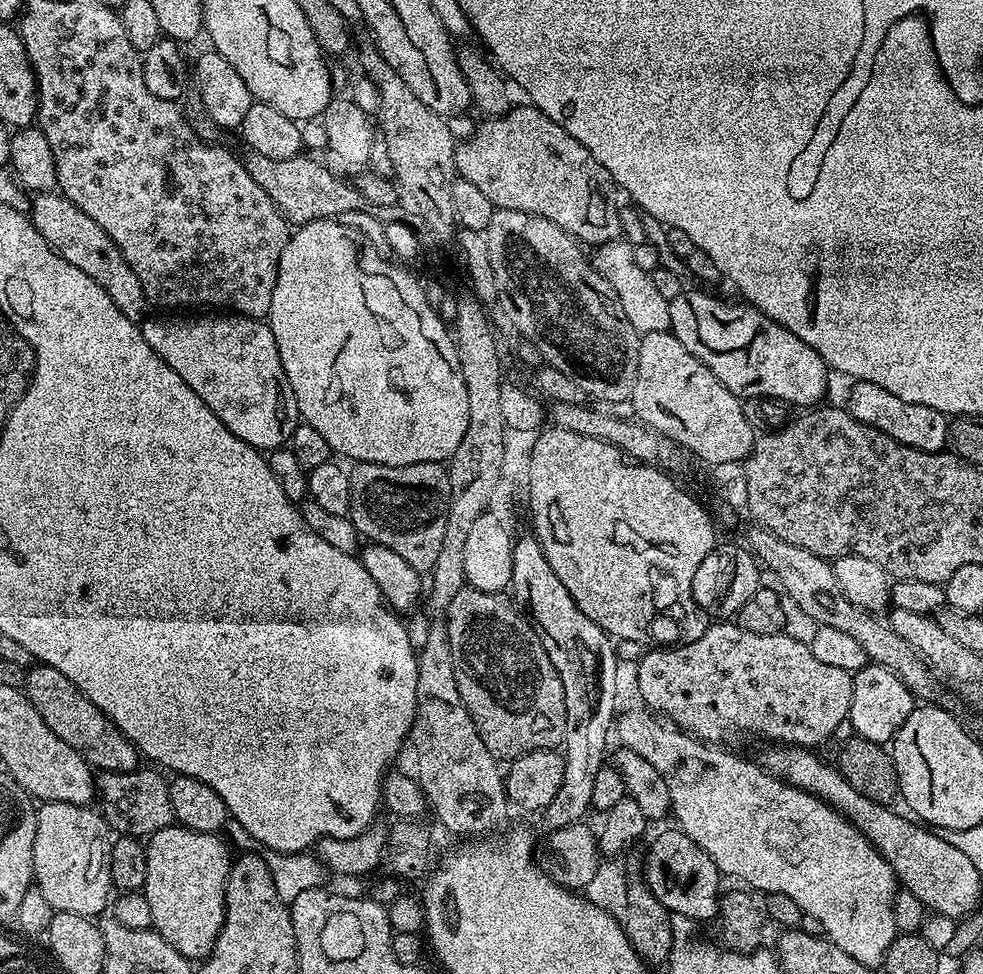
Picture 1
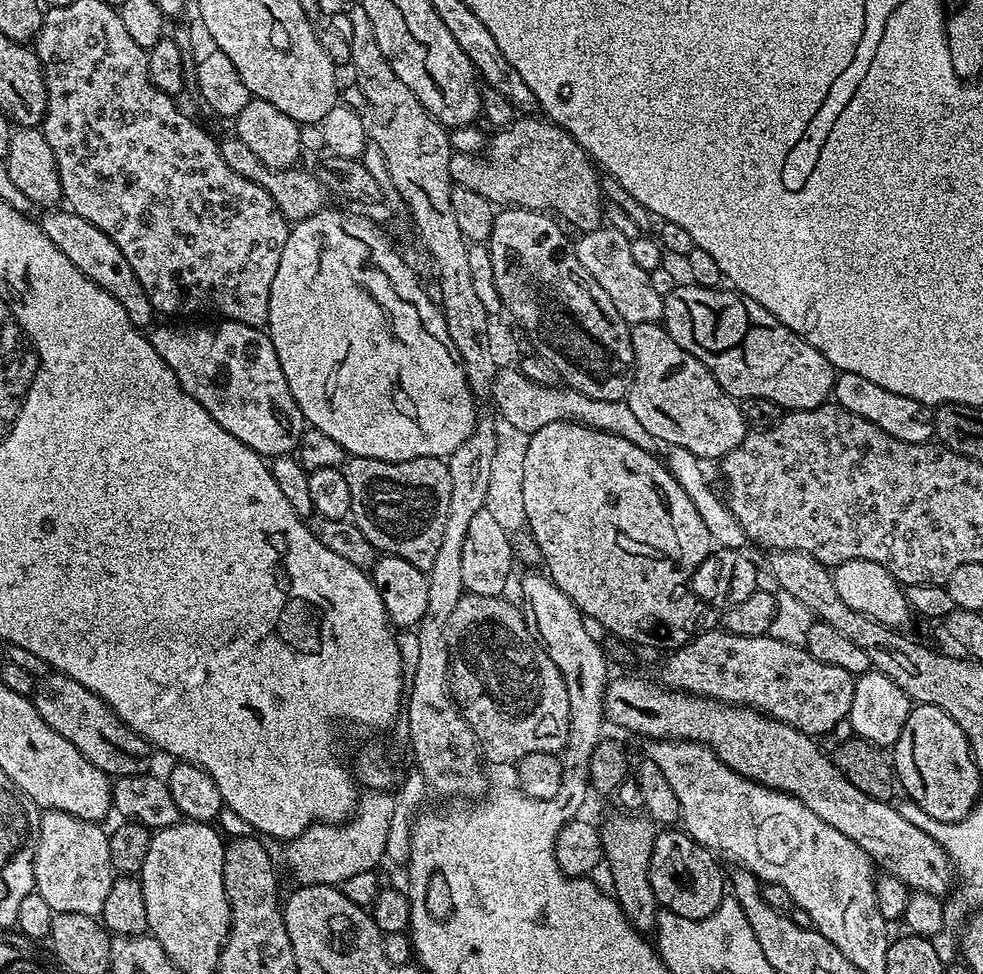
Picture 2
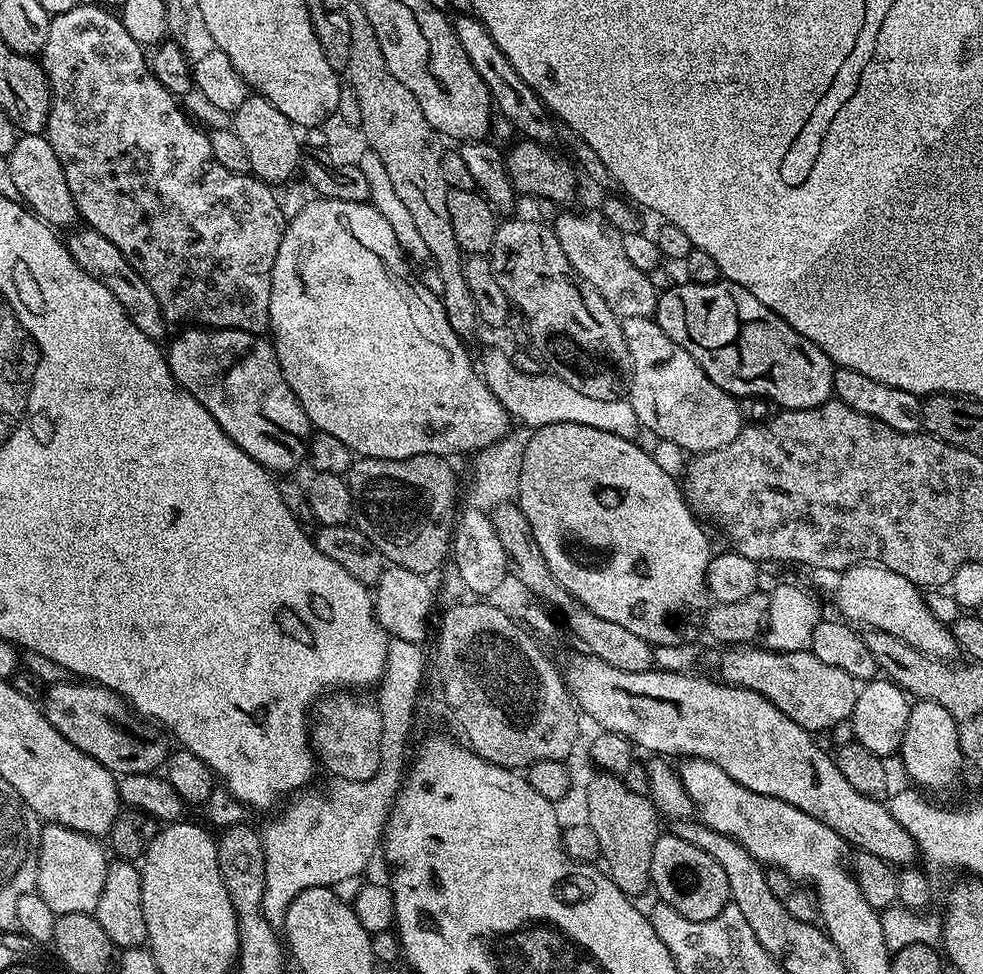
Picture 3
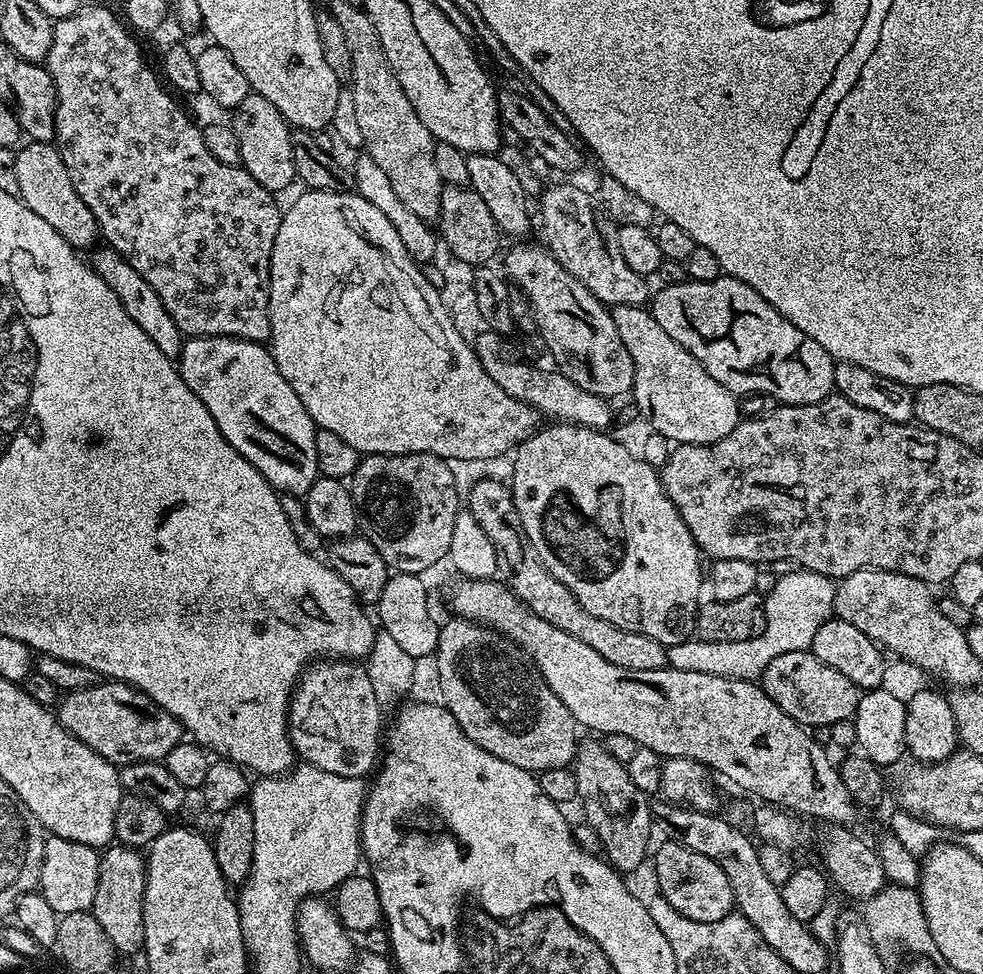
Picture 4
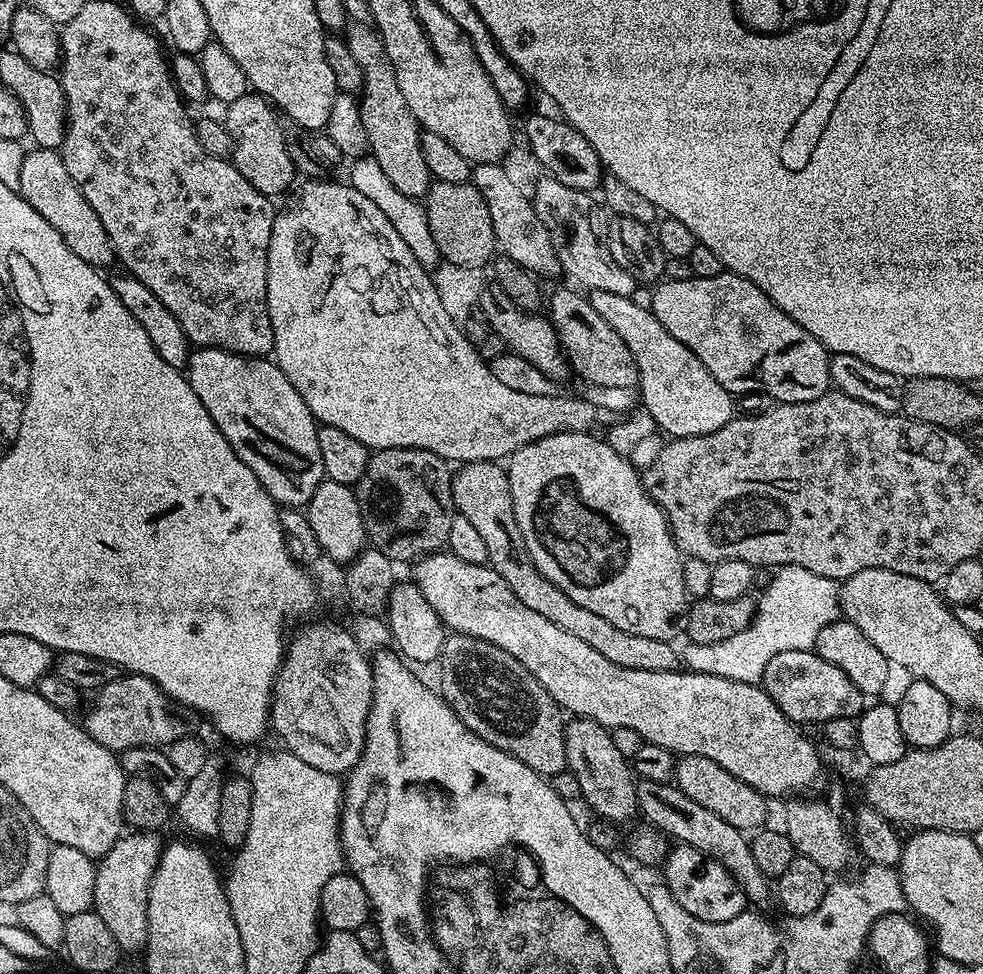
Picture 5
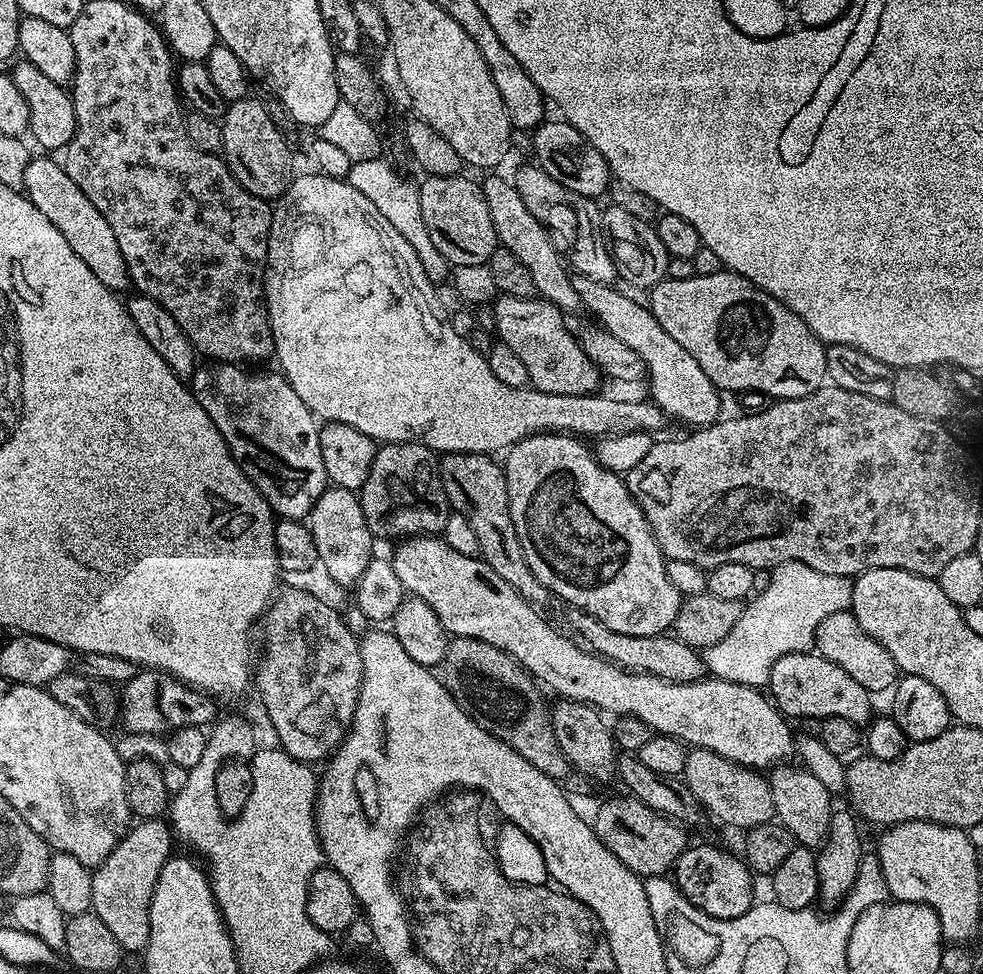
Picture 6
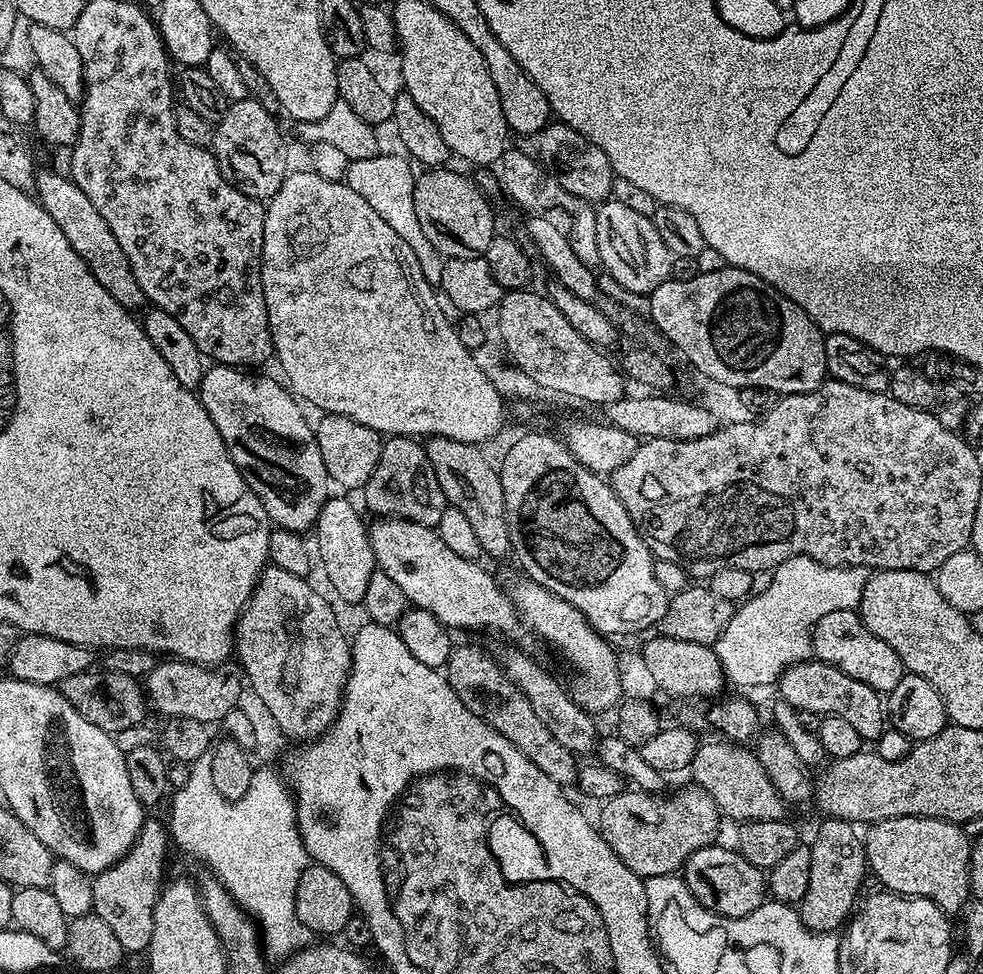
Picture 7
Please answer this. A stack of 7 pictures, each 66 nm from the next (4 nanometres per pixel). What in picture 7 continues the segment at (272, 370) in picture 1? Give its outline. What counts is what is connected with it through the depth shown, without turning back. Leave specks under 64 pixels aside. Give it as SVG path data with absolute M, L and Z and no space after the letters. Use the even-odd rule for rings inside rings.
M213 363L200 383L200 401L214 426L218 426L218 434L222 434L222 442L226 442L226 450L234 466L238 466L245 485L252 495L260 499L261 509L268 515L269 521L286 531L311 533L322 506L330 498L328 471L326 462L322 462L322 450L318 450L316 429L310 420L308 424L304 417L305 409L298 403L297 397L279 379L271 380L268 376L255 376L254 373L231 364Z

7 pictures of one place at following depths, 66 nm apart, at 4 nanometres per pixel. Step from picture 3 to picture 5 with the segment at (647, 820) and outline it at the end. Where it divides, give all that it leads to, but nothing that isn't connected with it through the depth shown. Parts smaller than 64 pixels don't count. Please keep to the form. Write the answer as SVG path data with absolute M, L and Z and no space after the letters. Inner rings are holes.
M572 718L564 725L566 738L567 771L578 778L580 795L597 812L601 821L612 824L624 824L638 812L636 803L636 781L629 757L614 746L614 738L609 729L598 722L583 718Z

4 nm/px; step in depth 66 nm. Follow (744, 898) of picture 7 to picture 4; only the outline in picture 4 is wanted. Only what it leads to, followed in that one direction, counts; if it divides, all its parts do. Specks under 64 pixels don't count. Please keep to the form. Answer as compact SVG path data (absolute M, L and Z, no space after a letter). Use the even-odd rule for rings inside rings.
M664 842L657 852L655 849L654 860L655 856L656 884L660 887L657 888L659 895L664 896L666 902L670 902L670 906L674 906L674 910L678 910L678 914L686 914L686 918L690 918L694 922L718 922L722 918L733 915L734 901L730 881L727 880L726 874L722 874L722 866L718 866L718 862L706 858L706 854L698 854L698 850L690 850L675 842Z

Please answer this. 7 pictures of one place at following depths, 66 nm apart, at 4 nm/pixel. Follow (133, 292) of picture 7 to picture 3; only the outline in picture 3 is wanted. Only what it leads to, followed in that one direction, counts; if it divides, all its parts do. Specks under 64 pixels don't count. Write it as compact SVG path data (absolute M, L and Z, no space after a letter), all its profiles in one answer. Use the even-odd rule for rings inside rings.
M17 135L16 145L14 150L10 150L7 160L11 179L23 203L45 224L51 224L53 228L63 230L67 224L77 223L78 213L74 194L70 194L70 186L66 186L66 174L62 170L62 162L58 162L58 154L54 154L54 146L50 146L47 135Z

